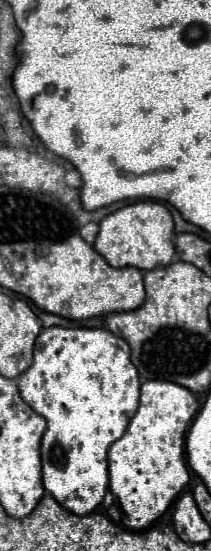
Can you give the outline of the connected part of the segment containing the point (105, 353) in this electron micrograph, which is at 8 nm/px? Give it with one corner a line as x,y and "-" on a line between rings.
52,326
52,328
44,328
38,338
36,338
36,344
34,344
34,362
32,366
18,376
18,388
20,388
20,396
26,404
30,404
40,416
46,418
48,426
46,426
46,432
42,436
42,482
44,482
44,488
54,496
54,500
66,508
68,512
72,514
78,514
78,516
84,516
84,514
90,514
94,512
106,490
108,490
108,448
112,442
116,442
118,438
122,438
122,434
126,432
126,426
128,422
132,420
132,416
136,414
138,410
138,394
140,394
140,382
138,382
138,372
134,368
134,364
130,362
130,348
128,344
114,336
112,332
104,330
104,328
60,328
60,326

